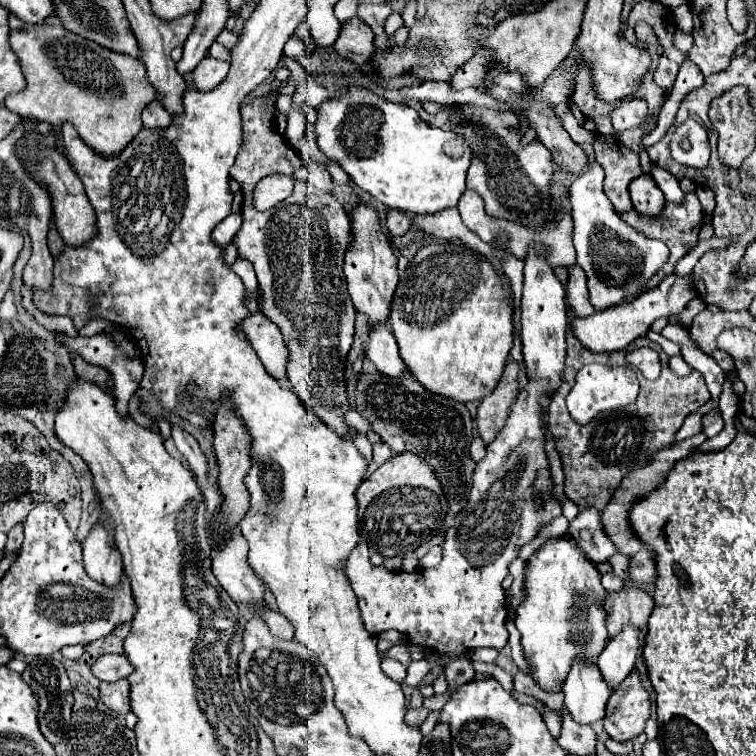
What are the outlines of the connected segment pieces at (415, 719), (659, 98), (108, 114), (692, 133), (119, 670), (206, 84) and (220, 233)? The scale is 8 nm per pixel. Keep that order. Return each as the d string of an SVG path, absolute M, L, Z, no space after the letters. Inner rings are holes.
M421 707L421 709L407 709L407 713L405 713L405 723L407 723L409 727L419 727L419 725L427 719L427 715L429 715L429 711L427 711L425 707Z
M651 73L643 75L641 87L634 93L634 97L645 99L649 105L649 117L657 117L661 111L661 105L665 101L665 91L659 89L651 77Z
M41 23L29 29L15 29L9 35L9 43L19 59L27 87L7 97L5 107L21 117L47 121L51 125L69 121L81 139L97 153L119 153L141 129L143 107L159 95L147 81L141 59L113 53L67 31L63 25Z
M687 119L683 125L679 125L671 137L669 143L669 151L671 157L687 167L695 167L695 169L705 169L709 165L709 139L708 132L705 131L703 125L699 125L693 119ZM687 137L691 141L691 149L683 151L679 141Z
M103 655L93 665L93 675L99 681L119 681L133 671L133 665L125 655Z
M207 57L195 67L193 85L197 91L211 91L227 77L227 73L229 73L227 61L217 61L213 57Z
M231 213L225 221L221 221L221 223L213 229L213 233L211 233L213 243L215 243L217 247L225 249L225 247L231 243L231 239L235 237L235 233L239 231L239 225L241 225L239 213Z

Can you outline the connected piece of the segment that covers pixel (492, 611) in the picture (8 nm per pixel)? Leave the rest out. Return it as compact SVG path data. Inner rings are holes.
M529 243L529 251L523 259L525 281L523 281L523 299L521 299L521 343L523 343L523 357L527 365L529 383L523 393L517 395L507 425L503 433L499 433L497 441L487 447L487 455L477 463L473 473L473 487L467 505L455 517L453 525L445 531L443 543L443 561L435 569L417 569L413 573L403 571L387 571L383 565L375 567L369 563L369 547L367 543L359 543L351 557L345 563L345 573L349 583L359 599L361 621L365 629L373 635L381 631L395 629L405 635L411 645L421 647L427 653L435 655L451 655L459 657L463 653L471 653L479 647L493 647L503 649L507 645L509 631L505 629L505 591L501 581L507 577L507 567L513 559L517 559L519 549L531 541L543 525L551 519L561 515L561 505L553 497L553 481L549 479L549 463L543 449L543 405L549 393L561 383L563 365L565 365L565 329L567 329L567 303L565 303L565 289L555 275L553 265L549 263L549 251L545 243ZM533 493L541 493L541 511Z

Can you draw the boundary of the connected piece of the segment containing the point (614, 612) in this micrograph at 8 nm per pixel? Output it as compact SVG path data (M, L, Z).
M627 587L607 595L605 611L607 611L609 639L613 639L621 633L623 625L627 623L643 629L653 611L653 599L639 587Z

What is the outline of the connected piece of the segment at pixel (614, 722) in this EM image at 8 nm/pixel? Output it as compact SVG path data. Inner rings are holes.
M633 671L609 697L605 731L613 741L629 741L643 733L649 709L649 695L639 681L639 673Z

